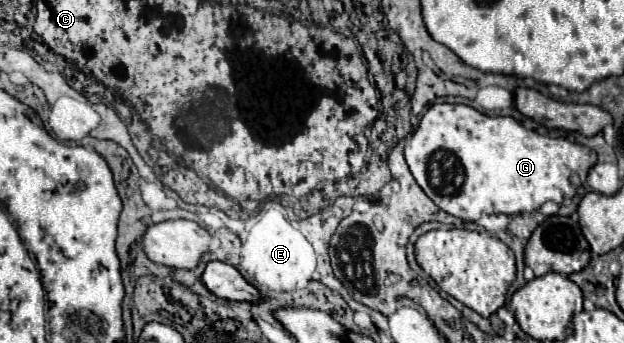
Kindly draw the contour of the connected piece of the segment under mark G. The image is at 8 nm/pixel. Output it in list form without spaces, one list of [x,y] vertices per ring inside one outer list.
[[[439,103],[427,109],[415,133],[405,141],[407,165],[427,193],[427,197],[445,213],[463,221],[479,221],[483,215],[515,215],[537,211],[545,201],[563,203],[569,195],[569,175],[587,175],[595,165],[597,155],[593,149],[571,143],[567,137],[551,138],[535,130],[526,129],[513,117],[489,117],[467,105]]]

